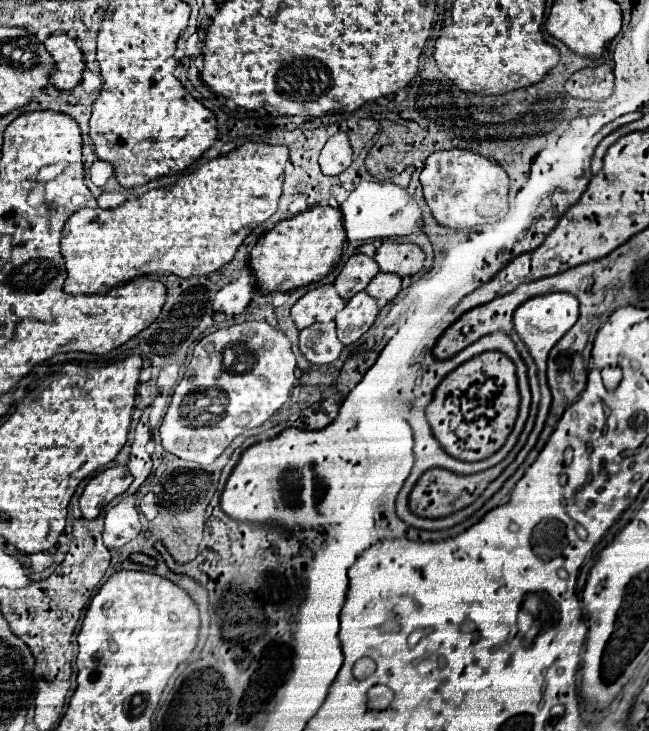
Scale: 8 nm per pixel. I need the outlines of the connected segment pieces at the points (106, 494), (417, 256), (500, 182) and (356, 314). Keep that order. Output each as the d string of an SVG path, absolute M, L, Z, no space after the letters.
M123 466L107 468L107 470L99 472L97 476L93 476L79 498L81 518L95 520L95 516L99 516L101 508L105 504L109 504L111 500L115 500L117 496L121 496L129 488L131 482L133 482L131 474Z
M383 242L375 252L375 262L381 272L393 272L397 276L415 276L425 262L425 254L415 244Z
M455 148L431 154L421 172L421 186L433 218L445 228L475 228L481 224L493 224L507 214L509 176L499 164L469 150Z
M367 292L355 294L347 306L337 314L337 336L343 344L353 344L361 334L365 334L379 314L379 304Z

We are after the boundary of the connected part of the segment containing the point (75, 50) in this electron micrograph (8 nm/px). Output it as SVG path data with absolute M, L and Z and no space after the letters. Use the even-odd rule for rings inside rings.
M65 34L61 36L49 36L45 40L47 52L53 56L55 72L51 74L51 84L57 90L73 90L83 76L83 54L77 46L77 42Z

